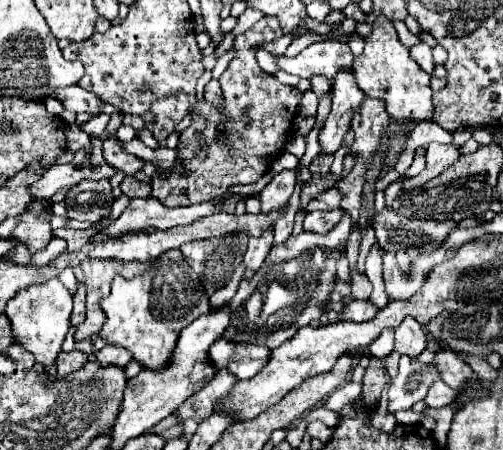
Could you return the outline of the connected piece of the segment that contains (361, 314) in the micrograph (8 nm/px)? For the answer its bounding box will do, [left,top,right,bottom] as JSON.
[343,300,379,322]

